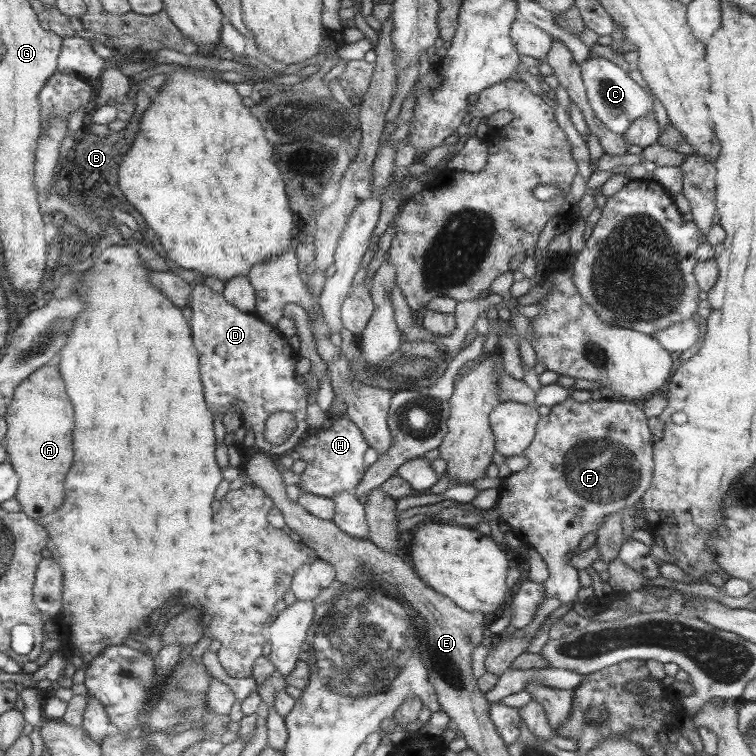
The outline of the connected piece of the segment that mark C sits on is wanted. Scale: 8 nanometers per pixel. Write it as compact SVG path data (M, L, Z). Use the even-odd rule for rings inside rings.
M596 56L587 58L580 64L580 75L595 117L615 135L623 135L628 125L638 117L646 116L653 111L653 97L635 83L623 69L607 59Z

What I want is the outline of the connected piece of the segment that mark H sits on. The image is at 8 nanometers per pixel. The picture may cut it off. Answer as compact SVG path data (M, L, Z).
M335 419L326 429L312 431L301 439L301 445L295 445L293 450L305 462L305 469L299 474L300 492L311 493L332 499L337 491L345 491L353 495L357 482L361 480L366 466L363 466L363 454L368 444L363 439L361 431L348 419Z

